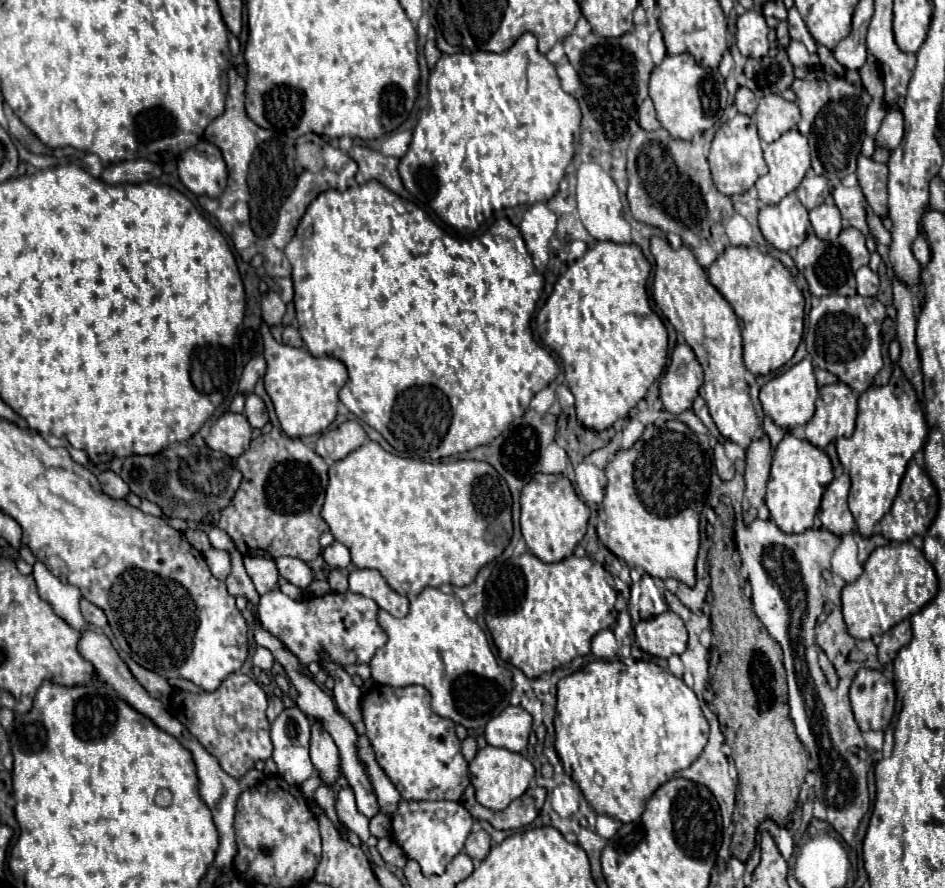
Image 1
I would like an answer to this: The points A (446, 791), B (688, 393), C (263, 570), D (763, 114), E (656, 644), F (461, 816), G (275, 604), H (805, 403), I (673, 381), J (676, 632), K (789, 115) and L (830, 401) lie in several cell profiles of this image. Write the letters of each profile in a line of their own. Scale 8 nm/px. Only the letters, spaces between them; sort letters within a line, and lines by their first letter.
A
B I
C
D K
E J
F
G
H
L

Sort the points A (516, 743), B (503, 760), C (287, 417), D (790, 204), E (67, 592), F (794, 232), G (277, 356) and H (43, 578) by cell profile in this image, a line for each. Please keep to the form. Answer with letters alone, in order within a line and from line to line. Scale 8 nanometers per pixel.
A
B
C G
D F
E H

